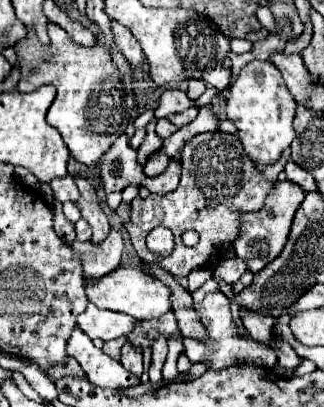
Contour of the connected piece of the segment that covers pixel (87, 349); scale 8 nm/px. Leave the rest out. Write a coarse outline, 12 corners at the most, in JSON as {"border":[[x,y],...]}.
{"border":[[76,327],[66,351],[96,387],[140,383]]}

